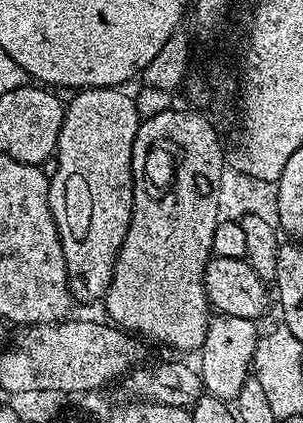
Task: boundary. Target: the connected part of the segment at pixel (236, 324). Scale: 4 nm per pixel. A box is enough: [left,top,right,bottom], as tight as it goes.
[197,314,261,402]

